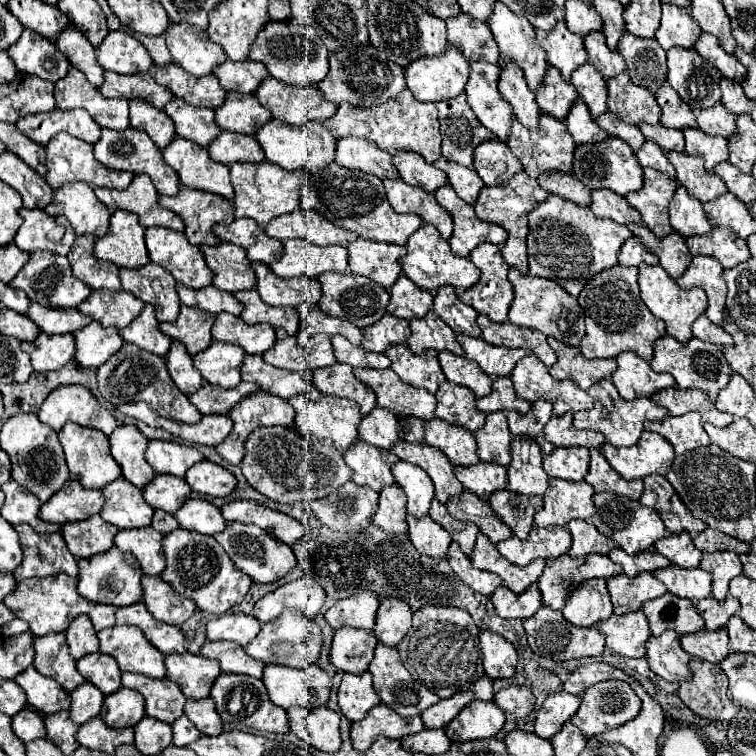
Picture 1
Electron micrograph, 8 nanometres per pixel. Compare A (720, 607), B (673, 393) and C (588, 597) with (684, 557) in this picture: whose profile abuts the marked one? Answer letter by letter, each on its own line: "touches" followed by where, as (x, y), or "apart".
A: apart
B: apart
C: apart

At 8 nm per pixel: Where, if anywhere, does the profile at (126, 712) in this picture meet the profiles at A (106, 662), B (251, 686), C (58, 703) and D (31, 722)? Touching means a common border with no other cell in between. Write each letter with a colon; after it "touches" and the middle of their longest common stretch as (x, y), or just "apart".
A: touches (115, 691)
B: apart
C: apart
D: apart

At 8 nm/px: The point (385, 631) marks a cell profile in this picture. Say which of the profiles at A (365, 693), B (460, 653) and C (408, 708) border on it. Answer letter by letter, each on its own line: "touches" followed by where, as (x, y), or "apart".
A: apart
B: touches (407, 631)
C: touches (386, 644)

